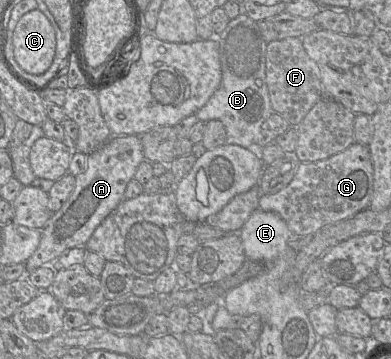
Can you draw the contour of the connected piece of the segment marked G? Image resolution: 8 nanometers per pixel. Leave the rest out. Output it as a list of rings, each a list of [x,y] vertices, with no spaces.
[[[354,142],[327,159],[301,162],[291,182],[280,191],[261,195],[258,209],[279,215],[293,236],[313,236],[322,227],[369,207],[374,185],[374,170],[369,147]]]

